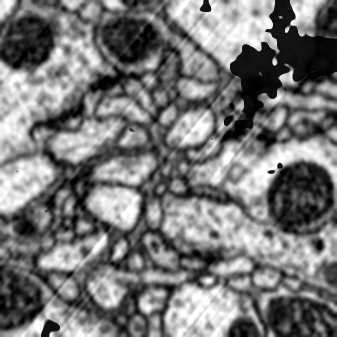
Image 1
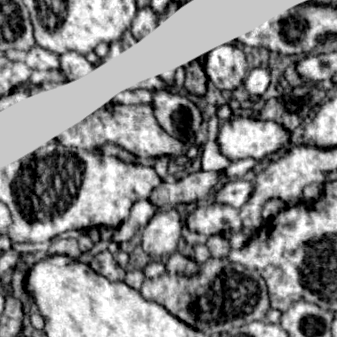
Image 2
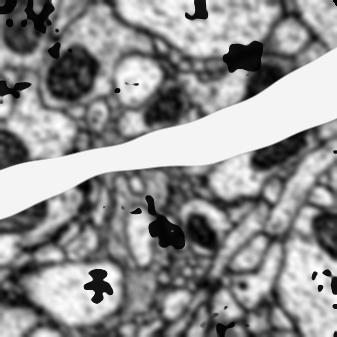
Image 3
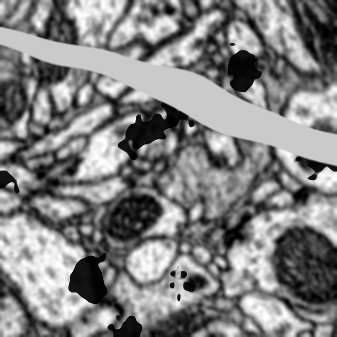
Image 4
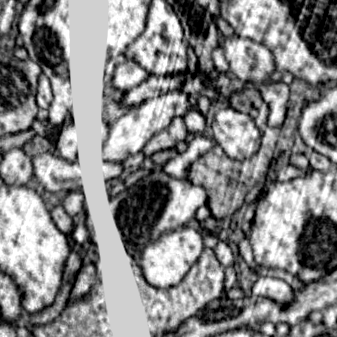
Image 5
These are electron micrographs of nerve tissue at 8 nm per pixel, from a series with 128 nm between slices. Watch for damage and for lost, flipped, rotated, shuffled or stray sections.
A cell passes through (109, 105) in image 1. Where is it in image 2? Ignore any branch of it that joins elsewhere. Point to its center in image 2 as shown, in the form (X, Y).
(216, 219)

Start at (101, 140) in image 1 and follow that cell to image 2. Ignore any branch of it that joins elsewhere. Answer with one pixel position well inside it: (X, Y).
(285, 178)

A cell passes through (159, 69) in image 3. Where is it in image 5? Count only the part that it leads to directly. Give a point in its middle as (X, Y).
(165, 262)

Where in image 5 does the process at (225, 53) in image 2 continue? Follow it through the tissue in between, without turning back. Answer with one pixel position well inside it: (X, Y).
(248, 60)

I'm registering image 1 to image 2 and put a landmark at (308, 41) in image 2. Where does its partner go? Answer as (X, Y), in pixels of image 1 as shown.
(14, 286)

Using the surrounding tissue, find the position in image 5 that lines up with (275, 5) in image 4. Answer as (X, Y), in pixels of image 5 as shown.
(281, 19)

